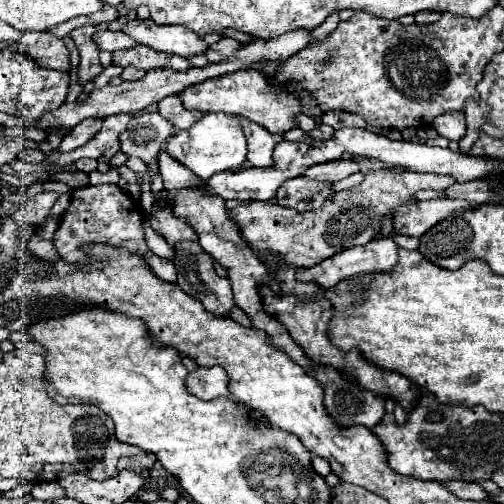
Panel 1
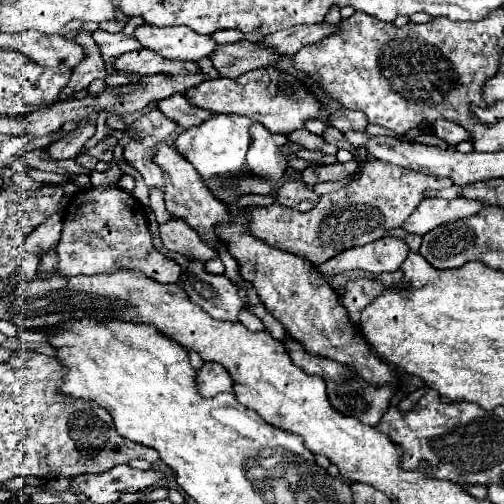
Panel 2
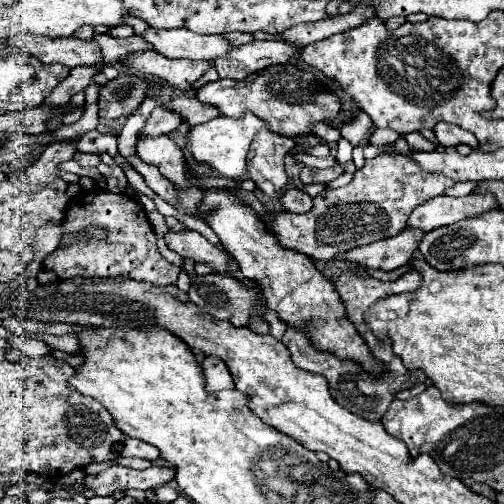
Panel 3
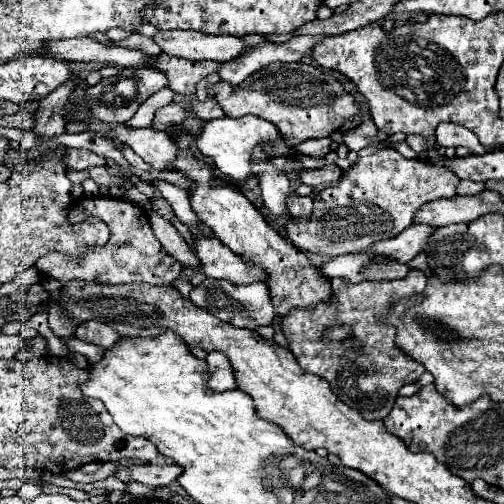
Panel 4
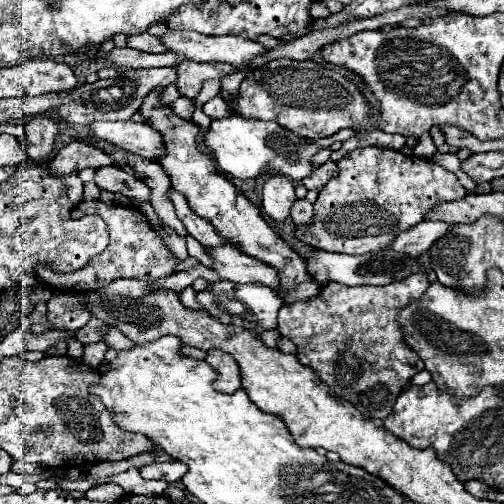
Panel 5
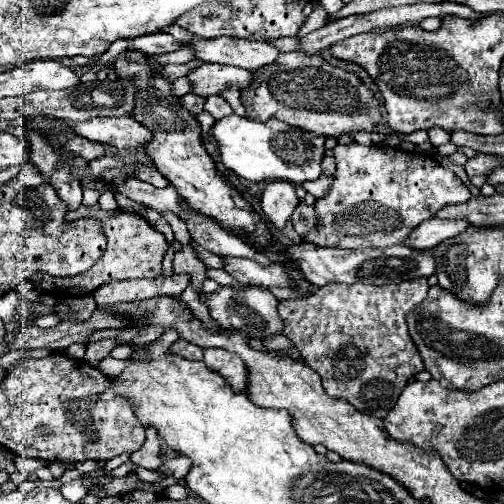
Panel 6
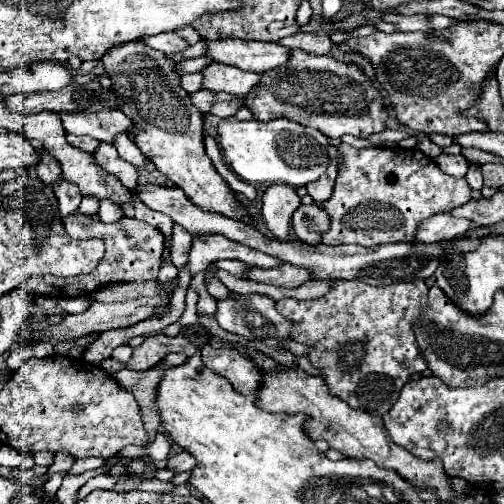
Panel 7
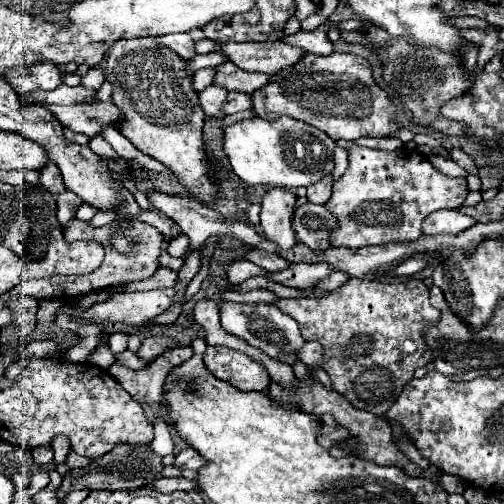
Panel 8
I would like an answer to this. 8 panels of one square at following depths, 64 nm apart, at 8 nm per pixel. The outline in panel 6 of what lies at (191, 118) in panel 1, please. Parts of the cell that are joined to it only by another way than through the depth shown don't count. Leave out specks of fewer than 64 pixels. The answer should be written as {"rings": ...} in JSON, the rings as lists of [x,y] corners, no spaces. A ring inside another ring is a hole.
{"rings":[[[208,96],[206,104],[204,104],[204,110],[210,112],[212,118],[216,118],[216,120],[232,114],[232,108],[228,106],[228,102],[222,96]]]}

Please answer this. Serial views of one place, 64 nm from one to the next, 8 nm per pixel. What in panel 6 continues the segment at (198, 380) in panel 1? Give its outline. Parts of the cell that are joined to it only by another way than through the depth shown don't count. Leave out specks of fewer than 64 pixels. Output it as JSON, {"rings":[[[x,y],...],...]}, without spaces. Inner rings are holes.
{"rings":[[[206,348],[204,350],[204,362],[210,370],[218,372],[234,392],[246,390],[248,372],[244,368],[244,362],[236,354],[226,352],[222,348]]]}

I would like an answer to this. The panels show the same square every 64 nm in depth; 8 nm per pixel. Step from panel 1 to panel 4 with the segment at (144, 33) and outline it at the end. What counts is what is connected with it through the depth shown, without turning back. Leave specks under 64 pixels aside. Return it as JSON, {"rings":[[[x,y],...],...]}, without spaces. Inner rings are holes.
{"rings":[[[158,30],[152,40],[164,50],[164,54],[186,60],[228,62],[246,50],[242,40],[236,36],[212,36],[192,30]]]}

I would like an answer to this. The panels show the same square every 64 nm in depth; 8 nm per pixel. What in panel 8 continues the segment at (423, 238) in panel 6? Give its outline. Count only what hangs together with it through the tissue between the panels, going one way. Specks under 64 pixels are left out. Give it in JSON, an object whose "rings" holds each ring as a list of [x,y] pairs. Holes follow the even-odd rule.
{"rings":[[[438,210],[438,212],[432,212],[424,220],[422,234],[428,234],[428,236],[458,234],[458,232],[470,228],[472,224],[476,224],[476,220],[472,220],[472,216],[460,214],[458,210]]]}

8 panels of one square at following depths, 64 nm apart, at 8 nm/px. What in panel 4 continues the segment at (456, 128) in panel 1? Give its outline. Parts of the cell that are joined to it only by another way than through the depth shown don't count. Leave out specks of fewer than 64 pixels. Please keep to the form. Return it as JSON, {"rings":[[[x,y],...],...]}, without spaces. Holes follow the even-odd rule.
{"rings":[[[440,124],[436,128],[436,142],[444,148],[464,146],[472,154],[486,154],[488,152],[488,148],[484,148],[468,128],[462,128],[462,126],[456,126],[456,124]]]}

